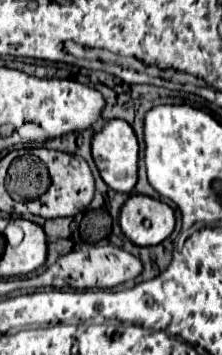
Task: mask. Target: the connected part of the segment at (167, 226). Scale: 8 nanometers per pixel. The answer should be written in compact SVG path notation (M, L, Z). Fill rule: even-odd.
M130 195L120 213L120 229L134 245L152 247L174 231L174 211L158 199ZM144 221L150 221L150 227L144 227Z

